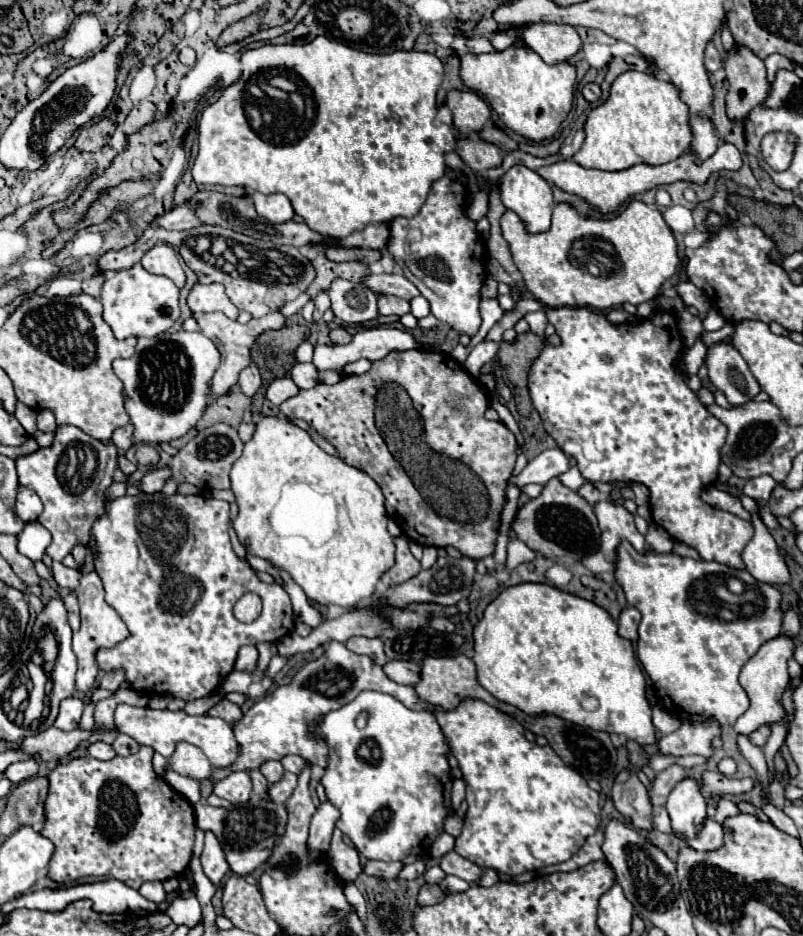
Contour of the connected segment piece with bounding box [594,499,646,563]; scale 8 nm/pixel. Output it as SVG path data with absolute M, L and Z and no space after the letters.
M612 499L598 501L594 505L594 513L598 517L600 529L602 529L602 541L600 547L610 563L616 559L616 545L620 539L628 539L636 551L646 551L644 537L634 527L634 517L624 509L624 505L618 505Z

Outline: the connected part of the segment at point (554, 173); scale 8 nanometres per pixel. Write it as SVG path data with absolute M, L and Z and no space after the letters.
M722 141L718 145L718 149L714 151L714 155L710 155L708 159L704 159L702 163L698 163L698 157L692 149L688 149L686 153L682 153L678 159L674 161L668 161L664 165L650 165L650 163L636 163L628 169L622 169L622 171L602 171L602 169L586 169L582 165L576 165L574 161L560 161L560 163L554 163L554 165L548 165L548 167L540 167L536 169L536 173L540 173L548 183L552 185L558 185L560 189L564 191L570 191L570 193L576 193L580 197L584 197L588 203L596 205L602 213L608 213L608 211L614 211L618 205L622 205L622 201L634 193L640 193L640 191L646 191L646 189L652 189L656 185L664 185L664 183L674 183L674 181L696 181L696 183L704 183L710 173L714 171L720 171L720 169L740 169L742 165L742 157L740 157L740 151L732 145L732 143L726 143Z

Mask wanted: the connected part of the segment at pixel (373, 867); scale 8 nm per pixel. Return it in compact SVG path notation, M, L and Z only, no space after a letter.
M368 861L362 867L362 873L374 875L374 877L380 877L380 879L396 879L396 875L398 875L400 869L402 869L402 863L400 861L396 861L396 863L388 863L388 861Z

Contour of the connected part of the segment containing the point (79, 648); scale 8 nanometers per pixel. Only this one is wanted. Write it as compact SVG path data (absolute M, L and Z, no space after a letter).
M96 571L82 577L76 595L78 595L78 601L80 601L80 619L82 619L82 625L74 633L74 641L72 641L72 649L78 657L76 689L86 693L86 691L94 689L96 677L100 673L100 667L96 663L96 651L98 649L110 649L110 647L118 645L120 641L124 641L124 637L128 637L128 629L126 629L124 621L120 619L120 615L104 601L104 587L102 587L102 581L100 581Z

